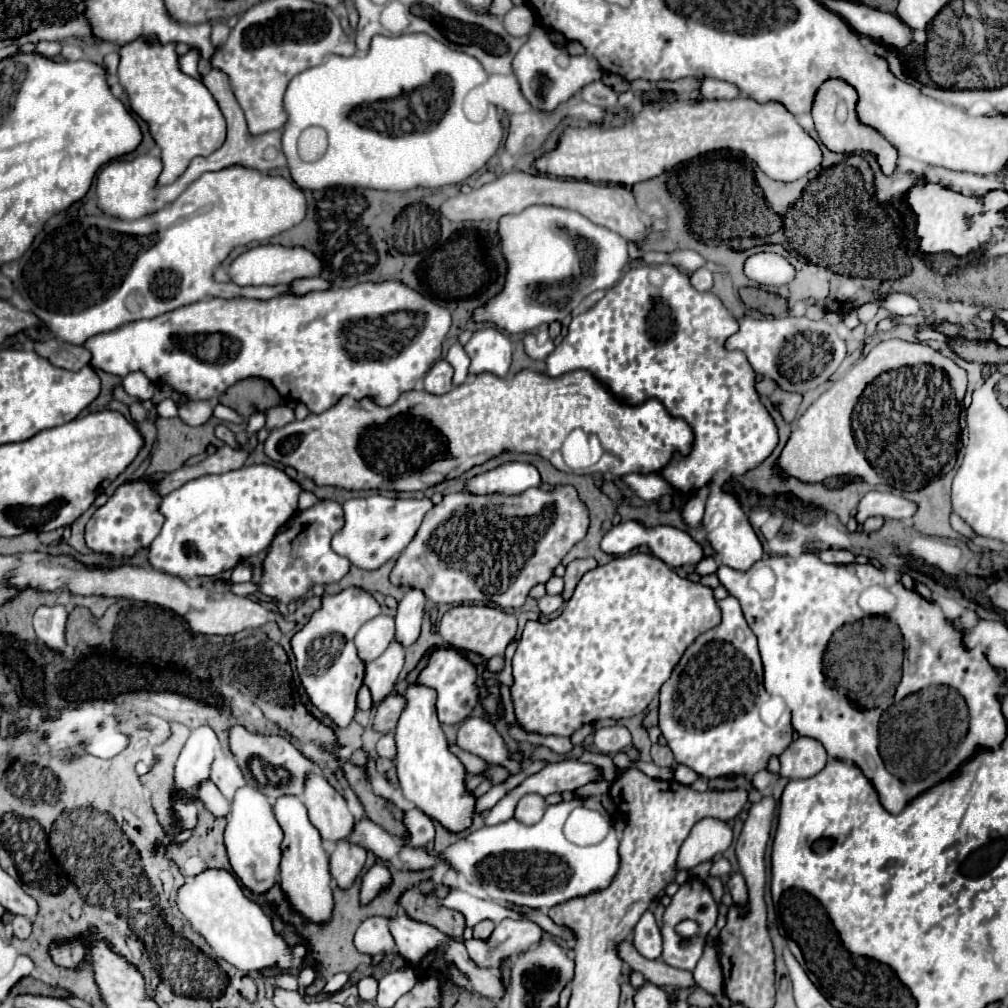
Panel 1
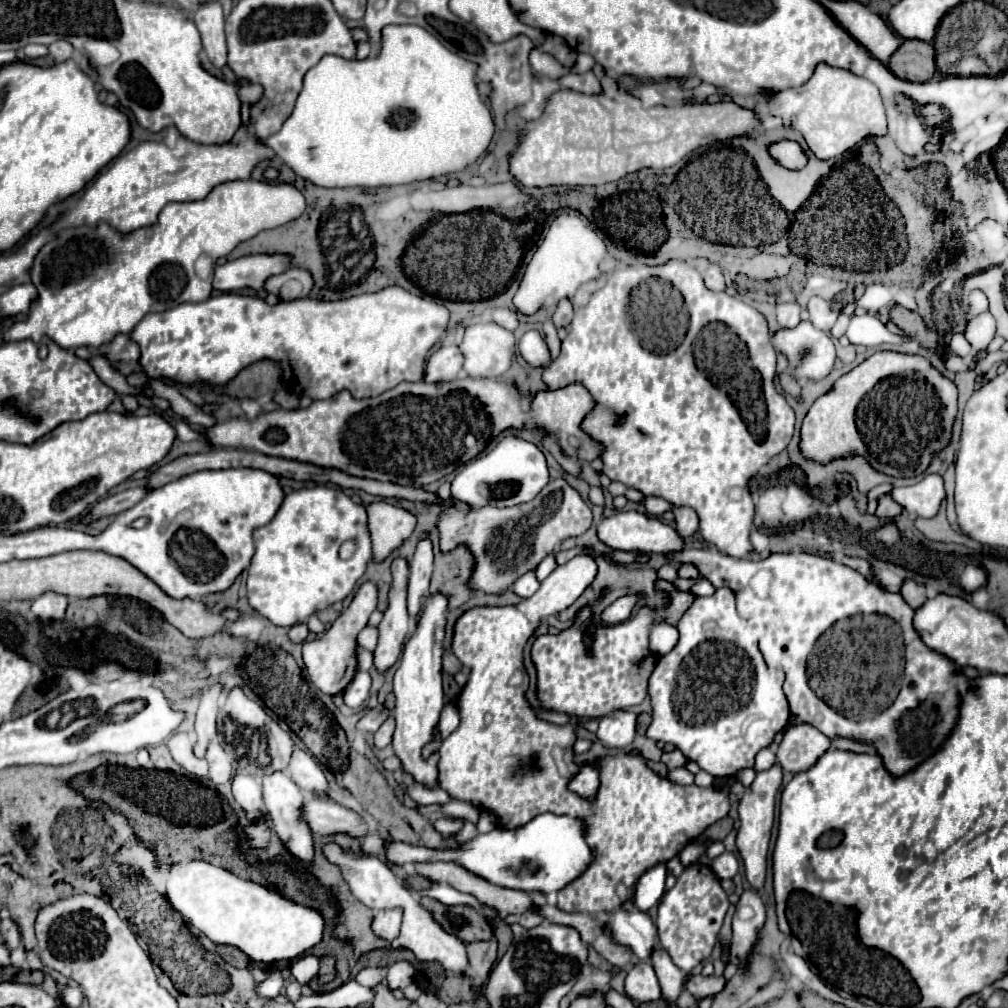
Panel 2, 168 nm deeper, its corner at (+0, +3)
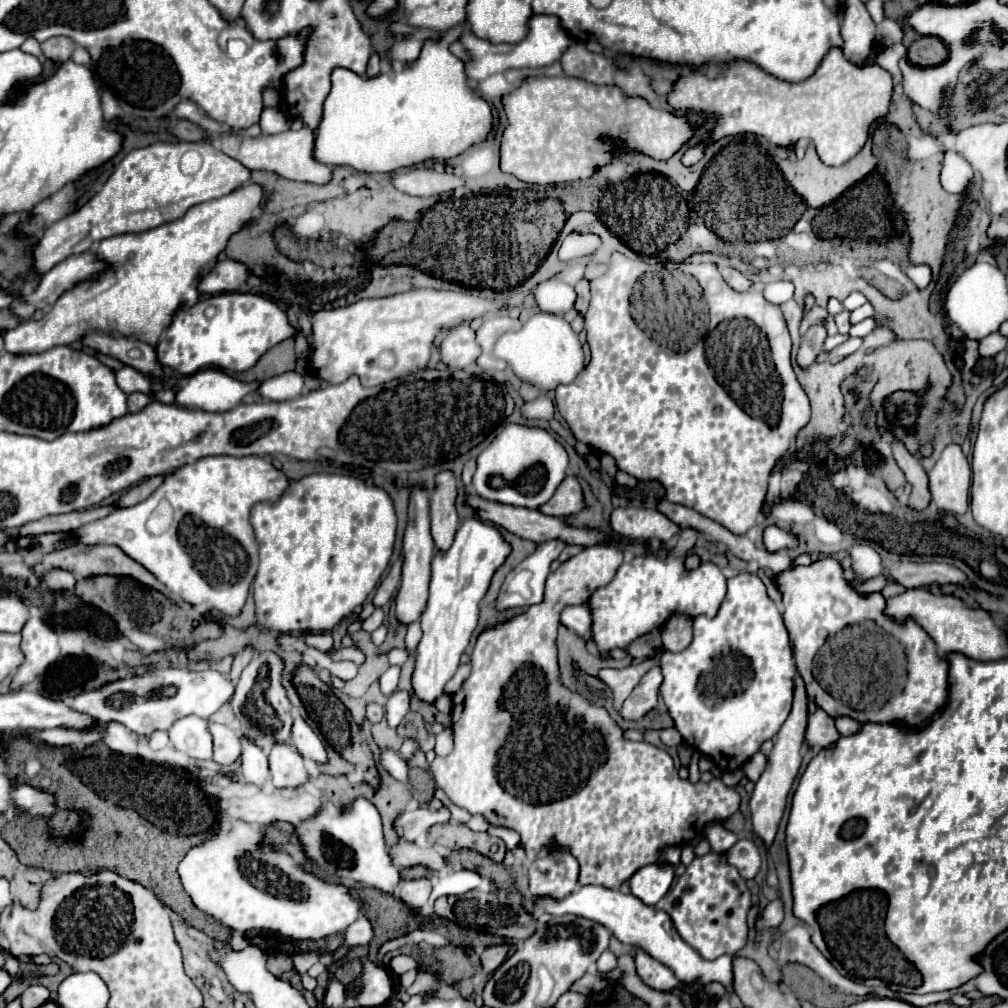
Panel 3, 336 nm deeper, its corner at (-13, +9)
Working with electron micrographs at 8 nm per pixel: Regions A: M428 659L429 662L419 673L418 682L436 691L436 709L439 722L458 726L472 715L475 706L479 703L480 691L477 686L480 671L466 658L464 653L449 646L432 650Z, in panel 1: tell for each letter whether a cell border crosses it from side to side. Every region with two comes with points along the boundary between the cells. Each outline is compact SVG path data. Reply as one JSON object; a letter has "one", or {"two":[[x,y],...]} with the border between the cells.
{"A":"one"}

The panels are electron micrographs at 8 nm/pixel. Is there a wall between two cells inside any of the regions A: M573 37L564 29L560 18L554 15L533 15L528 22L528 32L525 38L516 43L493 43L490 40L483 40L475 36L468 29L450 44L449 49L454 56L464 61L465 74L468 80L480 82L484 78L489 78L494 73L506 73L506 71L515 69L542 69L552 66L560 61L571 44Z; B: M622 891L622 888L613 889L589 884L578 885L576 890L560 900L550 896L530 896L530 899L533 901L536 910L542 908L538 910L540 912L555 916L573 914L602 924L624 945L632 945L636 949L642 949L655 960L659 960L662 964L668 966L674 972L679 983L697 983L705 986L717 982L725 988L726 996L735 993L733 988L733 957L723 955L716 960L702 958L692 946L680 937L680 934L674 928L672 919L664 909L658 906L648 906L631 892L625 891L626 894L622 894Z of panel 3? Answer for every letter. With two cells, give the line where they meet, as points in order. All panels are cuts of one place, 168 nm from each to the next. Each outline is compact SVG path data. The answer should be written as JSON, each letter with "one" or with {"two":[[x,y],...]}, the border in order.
{"A":"one","B":"one"}

